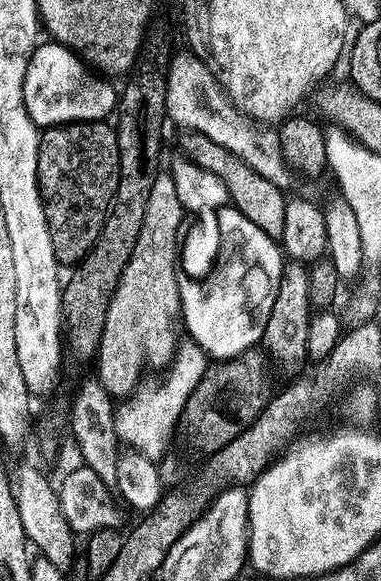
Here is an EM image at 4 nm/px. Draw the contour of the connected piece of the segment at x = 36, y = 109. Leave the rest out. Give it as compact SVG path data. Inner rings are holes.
M54 40L46 41L42 41L30 56L26 78L23 80L23 104L30 114L30 120L38 128L48 128L70 122L108 119L114 113L119 97L118 91L113 91L109 83L112 81L94 73L68 46Z

